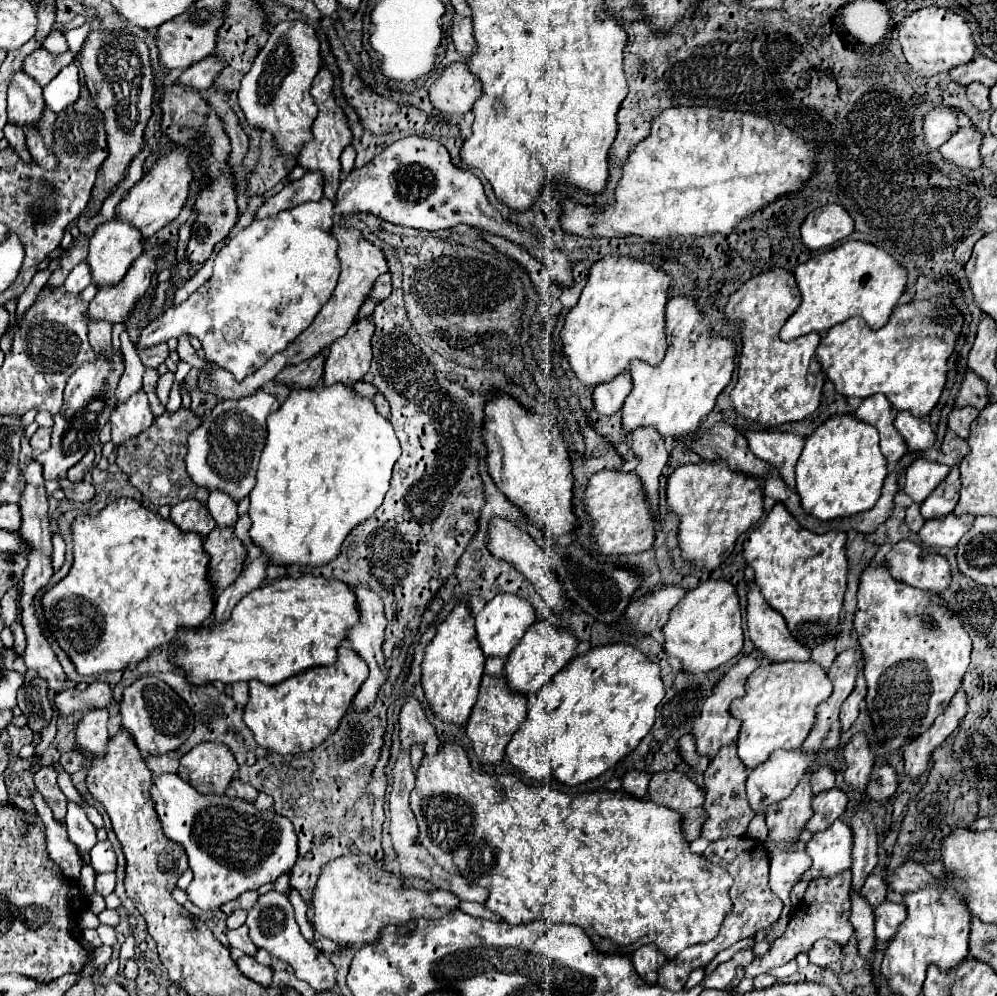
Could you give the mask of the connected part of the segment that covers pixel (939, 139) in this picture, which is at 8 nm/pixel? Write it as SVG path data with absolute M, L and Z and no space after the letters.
M936 106L928 112L924 120L926 144L930 148L940 148L954 132L958 132L958 112L950 106Z

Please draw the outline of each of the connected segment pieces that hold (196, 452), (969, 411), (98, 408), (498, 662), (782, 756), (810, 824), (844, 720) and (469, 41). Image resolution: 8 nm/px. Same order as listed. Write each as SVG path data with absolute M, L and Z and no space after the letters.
M262 390L240 400L218 402L210 418L204 418L188 438L186 470L190 478L208 490L218 488L226 492L236 502L248 496L256 484L256 466L266 440L266 416L278 408L278 400Z
M966 406L966 408L954 408L950 412L950 418L948 418L948 428L954 430L960 438L966 440L968 432L970 432L970 424L978 418L978 410L972 408L972 406Z
M118 350L114 352L102 352L96 354L94 362L82 364L66 382L64 388L64 406L58 414L54 414L54 428L52 428L52 446L50 450L36 456L36 460L44 468L46 480L56 480L68 472L76 462L82 460L82 456L98 442L100 428L108 422L112 410L116 408L116 386L124 372L124 360Z
M488 658L486 660L486 674L490 676L502 676L504 672L504 664L506 664L506 658Z
M802 746L794 748L794 750L776 750L764 764L760 764L758 768L754 768L746 780L746 792L748 792L748 802L750 808L756 814L764 814L766 808L772 802L778 802L786 796L792 794L792 790L796 788L798 780L802 780L802 776L810 770L810 760L804 756Z
M832 788L814 796L812 800L814 816L806 822L806 830L810 830L812 834L826 830L834 820L838 820L846 812L848 806L846 802L848 802L848 794L840 788Z
M860 674L854 692L846 698L846 702L842 704L842 710L840 710L840 728L842 728L842 732L846 732L846 730L852 728L854 720L858 718L858 706L864 700L864 696L866 696L866 680Z
M456 14L452 18L452 40L454 46L458 48L460 54L466 56L466 60L470 58L472 50L474 50L474 36L472 36L472 20L468 16L460 16Z

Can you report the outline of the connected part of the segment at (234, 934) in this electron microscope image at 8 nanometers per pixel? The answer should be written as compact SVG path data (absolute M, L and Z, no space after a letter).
M246 926L236 928L236 930L228 930L228 942L230 942L232 948L242 950L246 956L256 956L256 950L258 950L258 948L256 948L254 942L250 940Z

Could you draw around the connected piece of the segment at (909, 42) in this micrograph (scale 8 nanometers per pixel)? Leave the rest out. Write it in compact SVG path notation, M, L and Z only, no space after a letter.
M926 6L912 12L900 26L900 46L912 70L918 76L926 76L926 78L970 62L976 50L972 30L966 24L966 20L960 14L942 6Z

